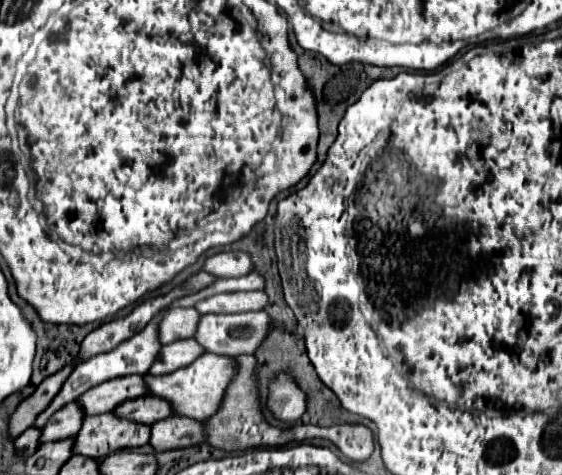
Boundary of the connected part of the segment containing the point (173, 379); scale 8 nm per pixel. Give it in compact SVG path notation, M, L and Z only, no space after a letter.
M207 353L207 355L201 355L189 367L177 369L169 375L161 375L161 377L145 375L145 383L149 385L151 395L163 397L171 403L175 415L185 415L185 417L203 421L203 419L209 419L209 415L215 415L215 411L219 411L219 403L223 401L223 391L227 391L227 383L231 383L231 379L235 377L235 371L237 371L235 357L225 357L225 355L219 357L215 353Z

